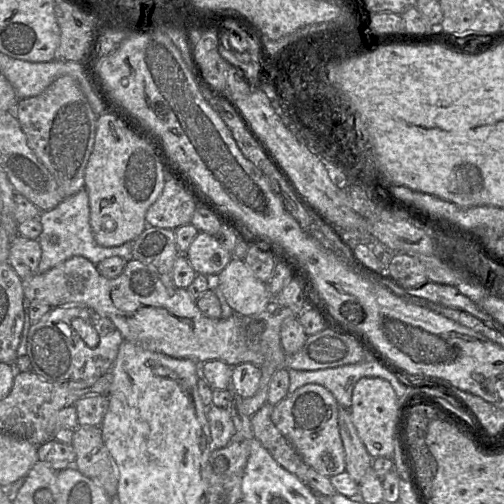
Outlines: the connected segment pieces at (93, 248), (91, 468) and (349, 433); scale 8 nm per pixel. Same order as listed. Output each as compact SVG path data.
M85 188L64 198L55 208L40 213L38 218L42 225L42 231L37 241L41 247L41 258L37 273L45 273L74 256L84 257L94 265L112 256L119 256L125 261L132 260L132 242L114 247L98 245L93 237L89 217L89 199Z
M79 425L72 437L75 468L103 488L110 498L117 495L118 469L102 439L100 426Z
M338 408L338 427L345 452L345 471L359 484L373 458L368 454L351 419L350 408Z

